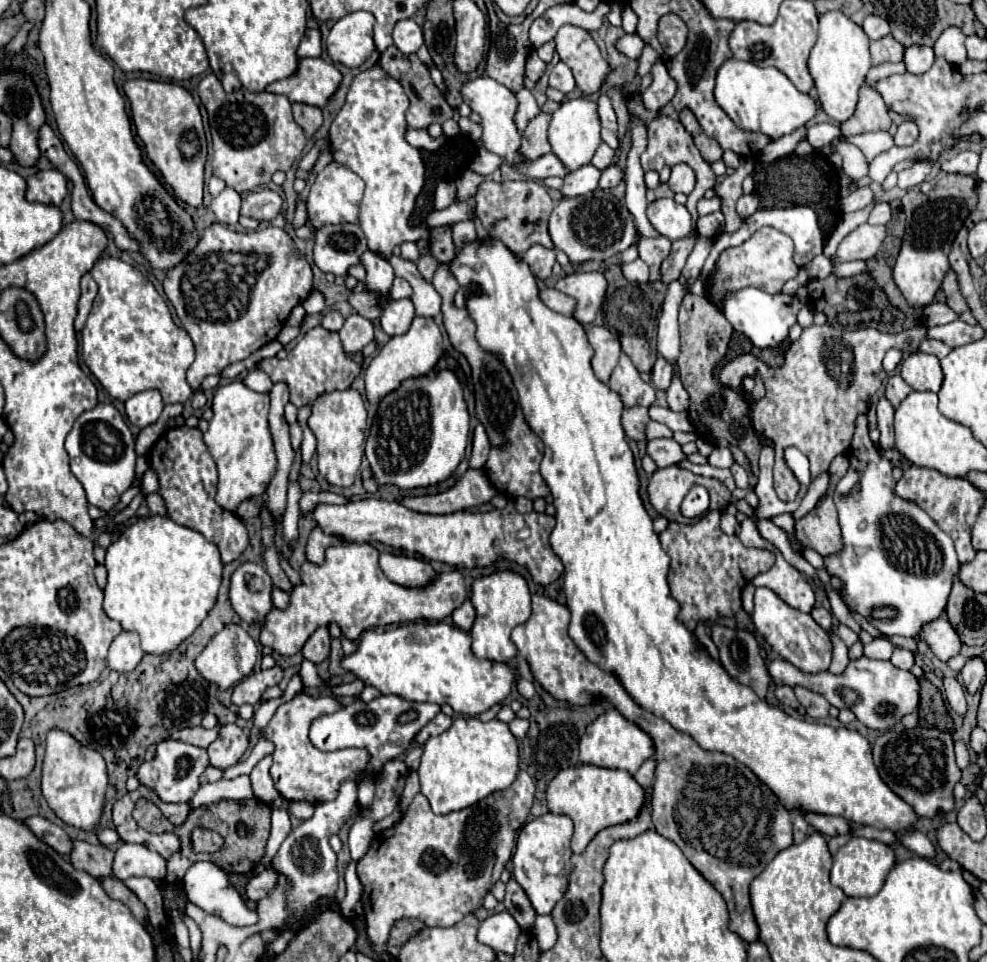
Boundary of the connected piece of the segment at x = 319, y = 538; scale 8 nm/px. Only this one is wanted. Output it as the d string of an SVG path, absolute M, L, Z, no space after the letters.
M319 526L313 528L313 532L309 534L309 540L307 540L307 560L313 564L321 564L325 560L325 550L329 546L337 546L337 544L347 544L347 540L325 534Z

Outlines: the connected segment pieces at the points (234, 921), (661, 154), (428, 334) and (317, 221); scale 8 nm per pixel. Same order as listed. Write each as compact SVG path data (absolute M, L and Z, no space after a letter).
M195 862L187 870L187 874L183 878L183 888L185 888L185 894L187 894L189 902L199 906L207 914L223 918L231 926L251 926L258 922L257 912L249 910L245 906L245 902L241 900L239 892L235 890L235 886L229 882L227 874L217 864L213 864L213 862Z
M655 116L653 122L651 122L649 128L647 128L647 136L649 136L649 144L647 144L647 148L643 150L643 154L641 154L641 166L643 166L645 172L648 170L657 170L657 172L659 172L659 170L665 166L672 167L681 162L693 168L693 172L695 172L695 176L697 176L697 184L695 184L695 190L691 192L691 200L687 200L685 206L687 206L687 210L691 212L693 230L695 230L695 224L697 224L697 218L699 218L699 214L697 214L697 202L703 198L703 194L705 194L709 188L715 186L715 174L713 174L711 166L701 158L697 146L693 144L691 134L683 128L683 124L681 124L679 120L671 120L669 116Z
M415 318L411 328L401 334L393 336L379 354L371 360L365 372L365 396L371 404L377 404L385 394L397 390L405 378L419 378L421 374L429 374L437 360L441 358L441 330L431 318Z
M339 162L327 164L315 178L309 198L307 198L307 216L313 228L319 228L323 224L345 224L345 222L357 222L359 214L359 202L363 198L365 182L351 172L349 168L341 166Z

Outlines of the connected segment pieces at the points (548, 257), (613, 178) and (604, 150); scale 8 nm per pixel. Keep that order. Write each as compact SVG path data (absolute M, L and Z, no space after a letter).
M531 246L523 260L529 264L531 272L539 278L539 280L547 280L551 276L551 268L555 264L555 250L547 250L543 246Z
M613 164L613 166L609 166L609 168L607 168L607 170L601 174L599 186L601 186L603 190L615 188L619 182L623 182L623 178L625 178L625 172L623 172L623 168L619 168L619 164Z
M601 142L595 156L593 156L593 160L591 160L591 164L597 166L599 170L605 170L613 162L613 158L615 158L615 150L611 150L605 142Z

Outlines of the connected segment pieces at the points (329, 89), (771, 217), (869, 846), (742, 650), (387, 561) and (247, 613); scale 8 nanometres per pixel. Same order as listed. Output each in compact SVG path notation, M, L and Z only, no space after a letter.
M303 58L293 76L269 84L265 90L285 94L291 102L305 102L323 108L339 84L341 72L333 64L327 64L321 58Z
M793 206L793 208L783 208L783 210L781 210L781 208L757 210L755 214L751 214L749 218L743 220L743 224L741 224L741 228L739 228L737 232L733 232L733 234L721 232L721 234L717 236L717 240L715 240L715 244L713 244L713 250L711 250L711 254L709 254L709 258L707 258L705 266L703 266L703 276L709 278L709 276L715 272L717 260L719 260L719 256L721 256L723 250L743 244L753 232L757 232L757 230L763 228L763 226L773 226L773 228L777 228L779 232L787 234L787 236L795 242L795 262L797 262L799 268L805 266L805 264L809 264L817 254L821 254L821 248L823 248L823 240L825 240L825 236L823 236L823 232L821 232L821 228L819 228L817 214L815 214L809 206Z
M853 836L839 852L833 856L833 868L831 868L831 884L839 886L847 896L861 898L861 896L873 896L881 890L889 870L895 866L897 858L891 846L879 842L879 840L867 840Z
M713 624L711 640L719 648L719 660L723 668L737 678L739 684L753 688L759 698L765 698L771 680L765 660L759 654L757 638L743 630Z
M381 552L379 564L383 574L407 588L417 588L417 586L427 586L429 582L437 580L437 572L431 568L429 562L405 554L391 554L391 552Z
M245 562L233 572L229 600L243 622L253 624L267 616L273 608L271 588L271 578L261 564Z

